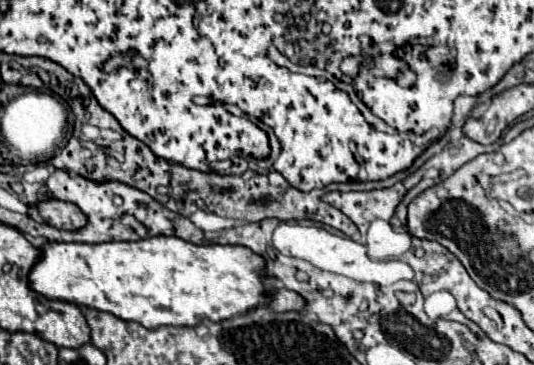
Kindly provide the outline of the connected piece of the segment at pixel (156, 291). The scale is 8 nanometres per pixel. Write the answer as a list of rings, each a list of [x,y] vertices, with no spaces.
[[[153,236],[137,242],[45,242],[39,246],[39,260],[29,270],[29,288],[47,300],[71,302],[77,306],[109,312],[121,320],[133,320],[149,330],[159,326],[197,326],[203,320],[219,322],[263,306],[269,300],[263,296],[263,258],[255,256],[245,246],[197,246],[175,236]]]

